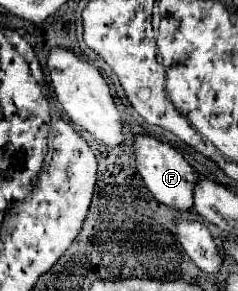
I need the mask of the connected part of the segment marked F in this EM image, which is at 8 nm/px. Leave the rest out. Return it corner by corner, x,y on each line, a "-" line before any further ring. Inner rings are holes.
136,136
134,152
136,152
138,172
140,172
146,188
152,192
152,196
160,204
166,204
178,212
186,212
186,210
194,208
194,192
192,190
198,182
198,176
196,176
194,168
184,160
180,150
176,150
170,144
158,142
156,138
150,138
150,136

